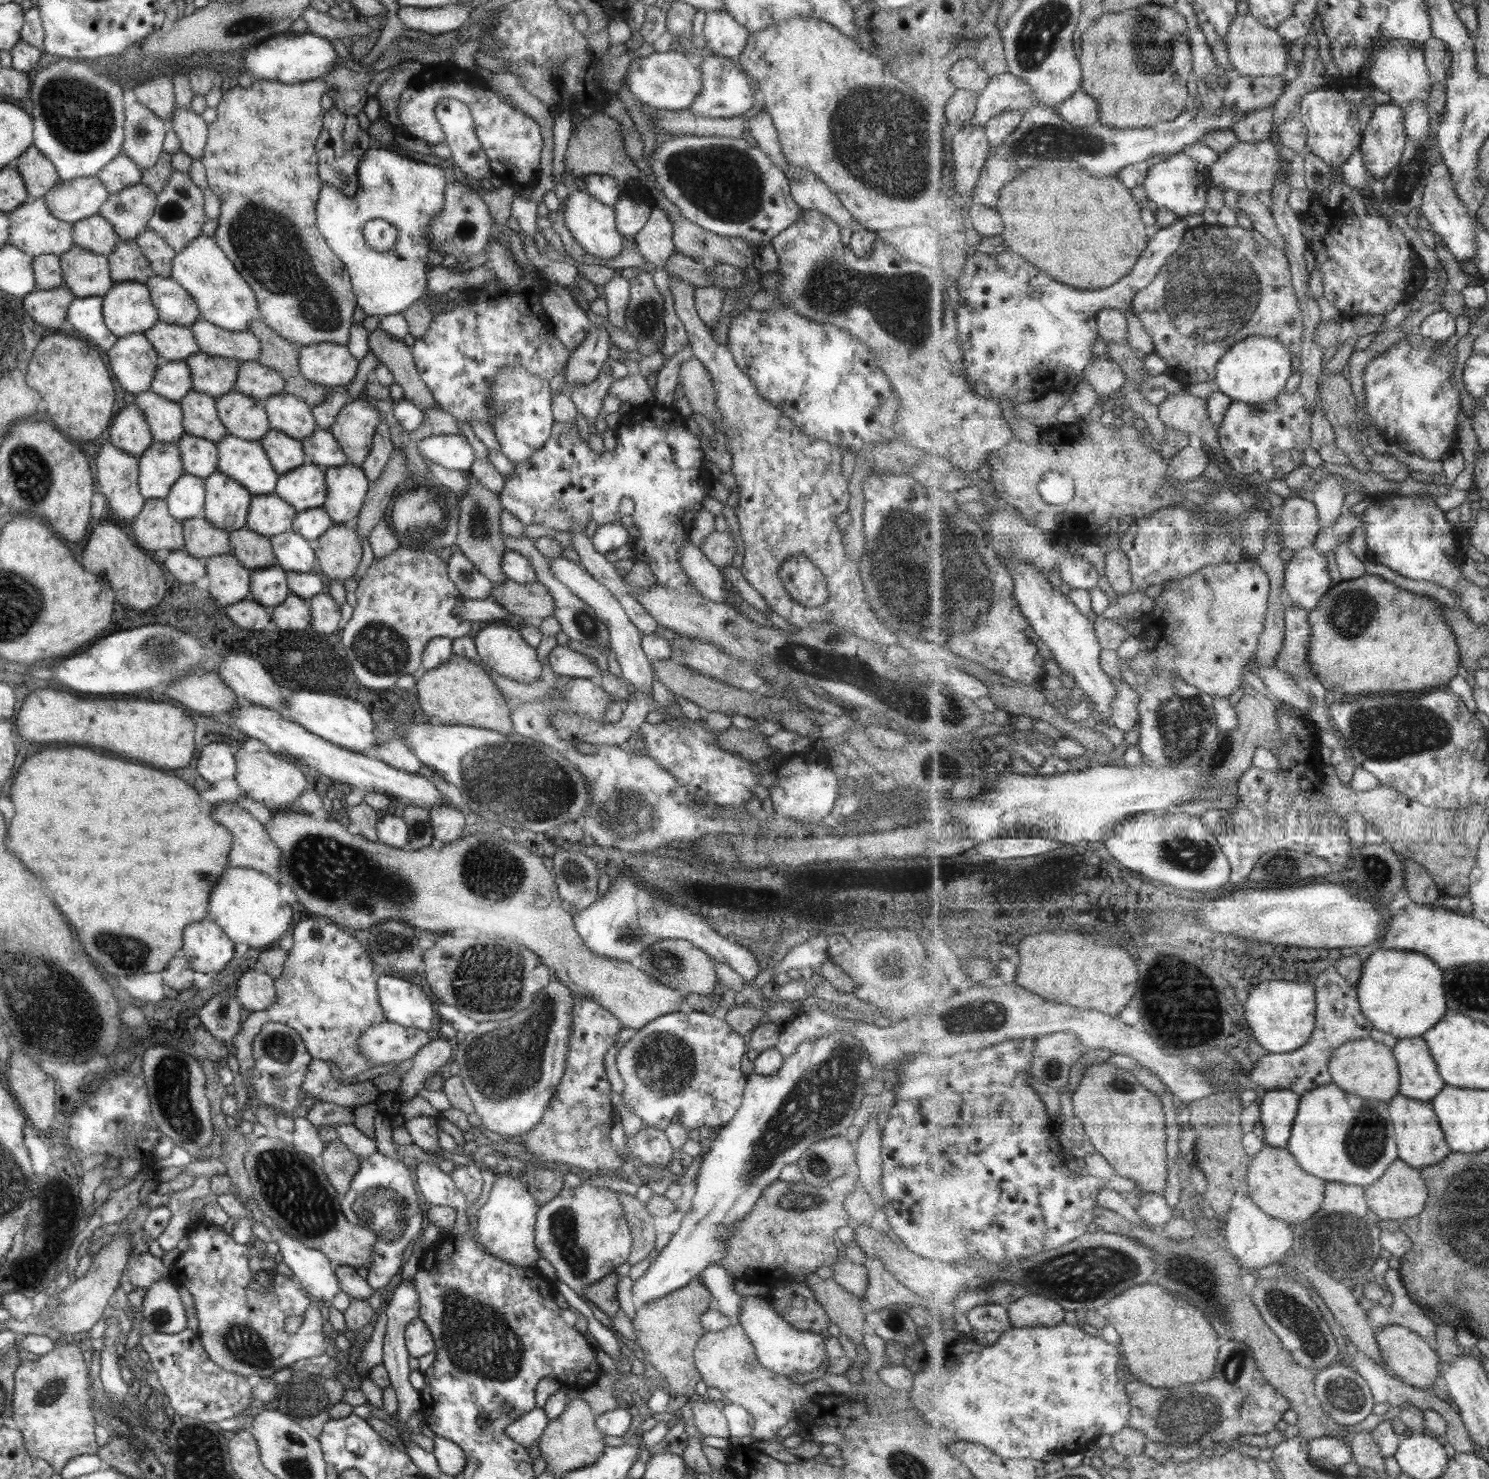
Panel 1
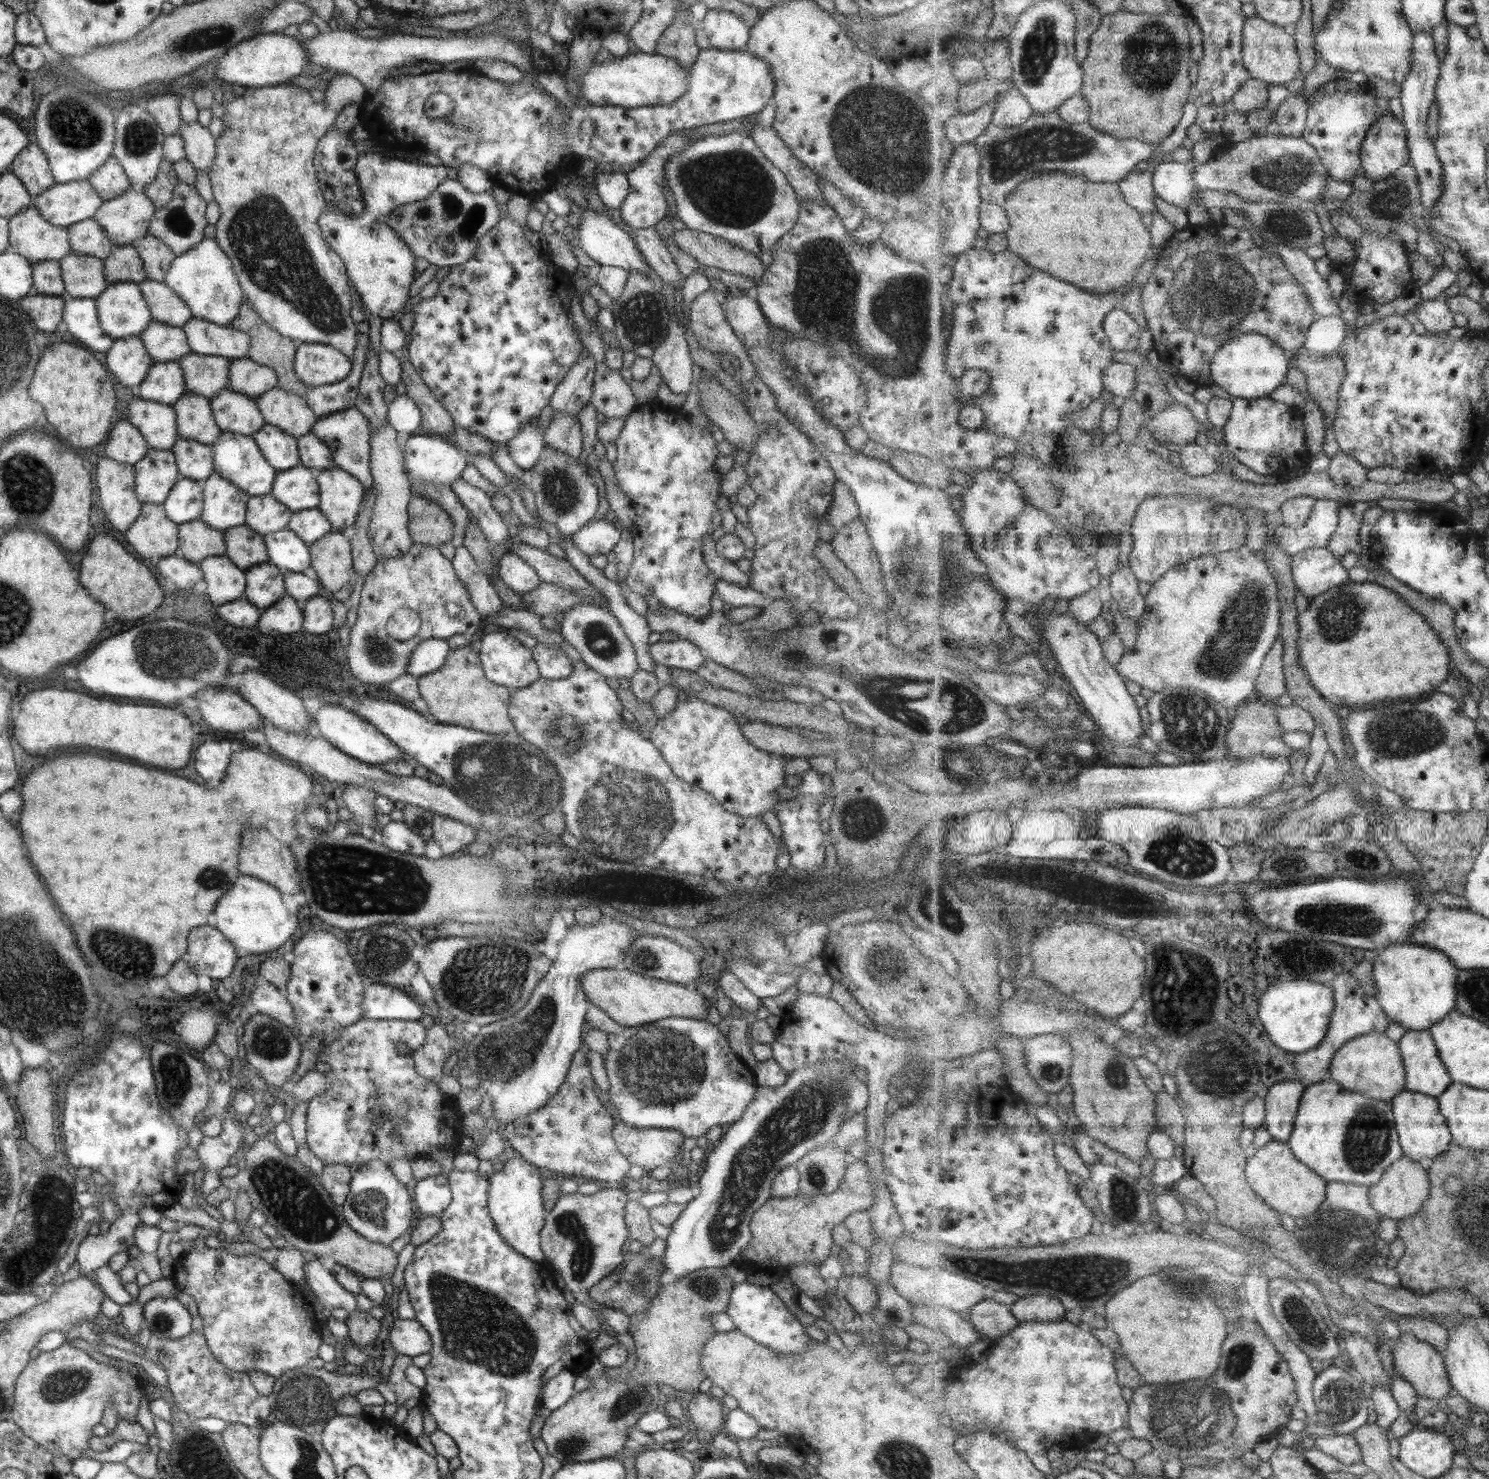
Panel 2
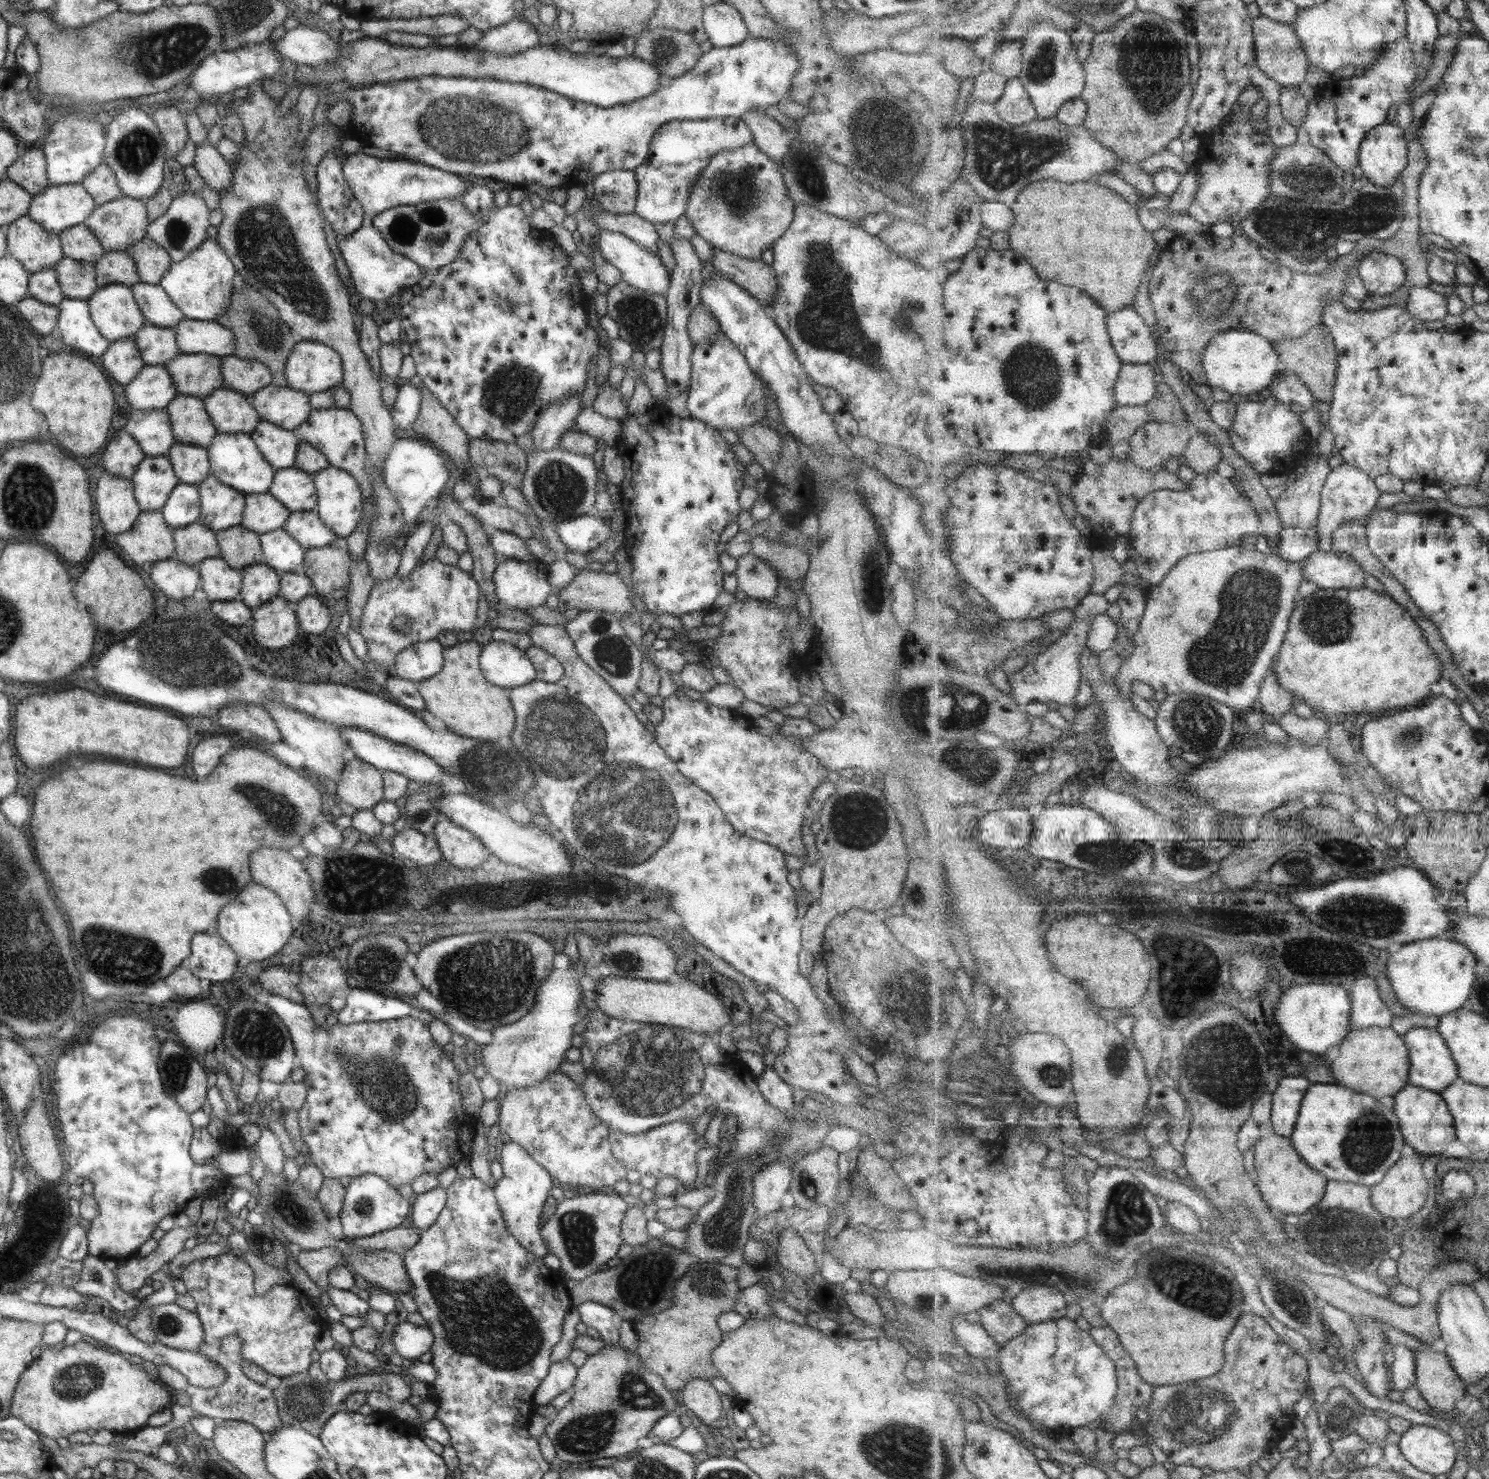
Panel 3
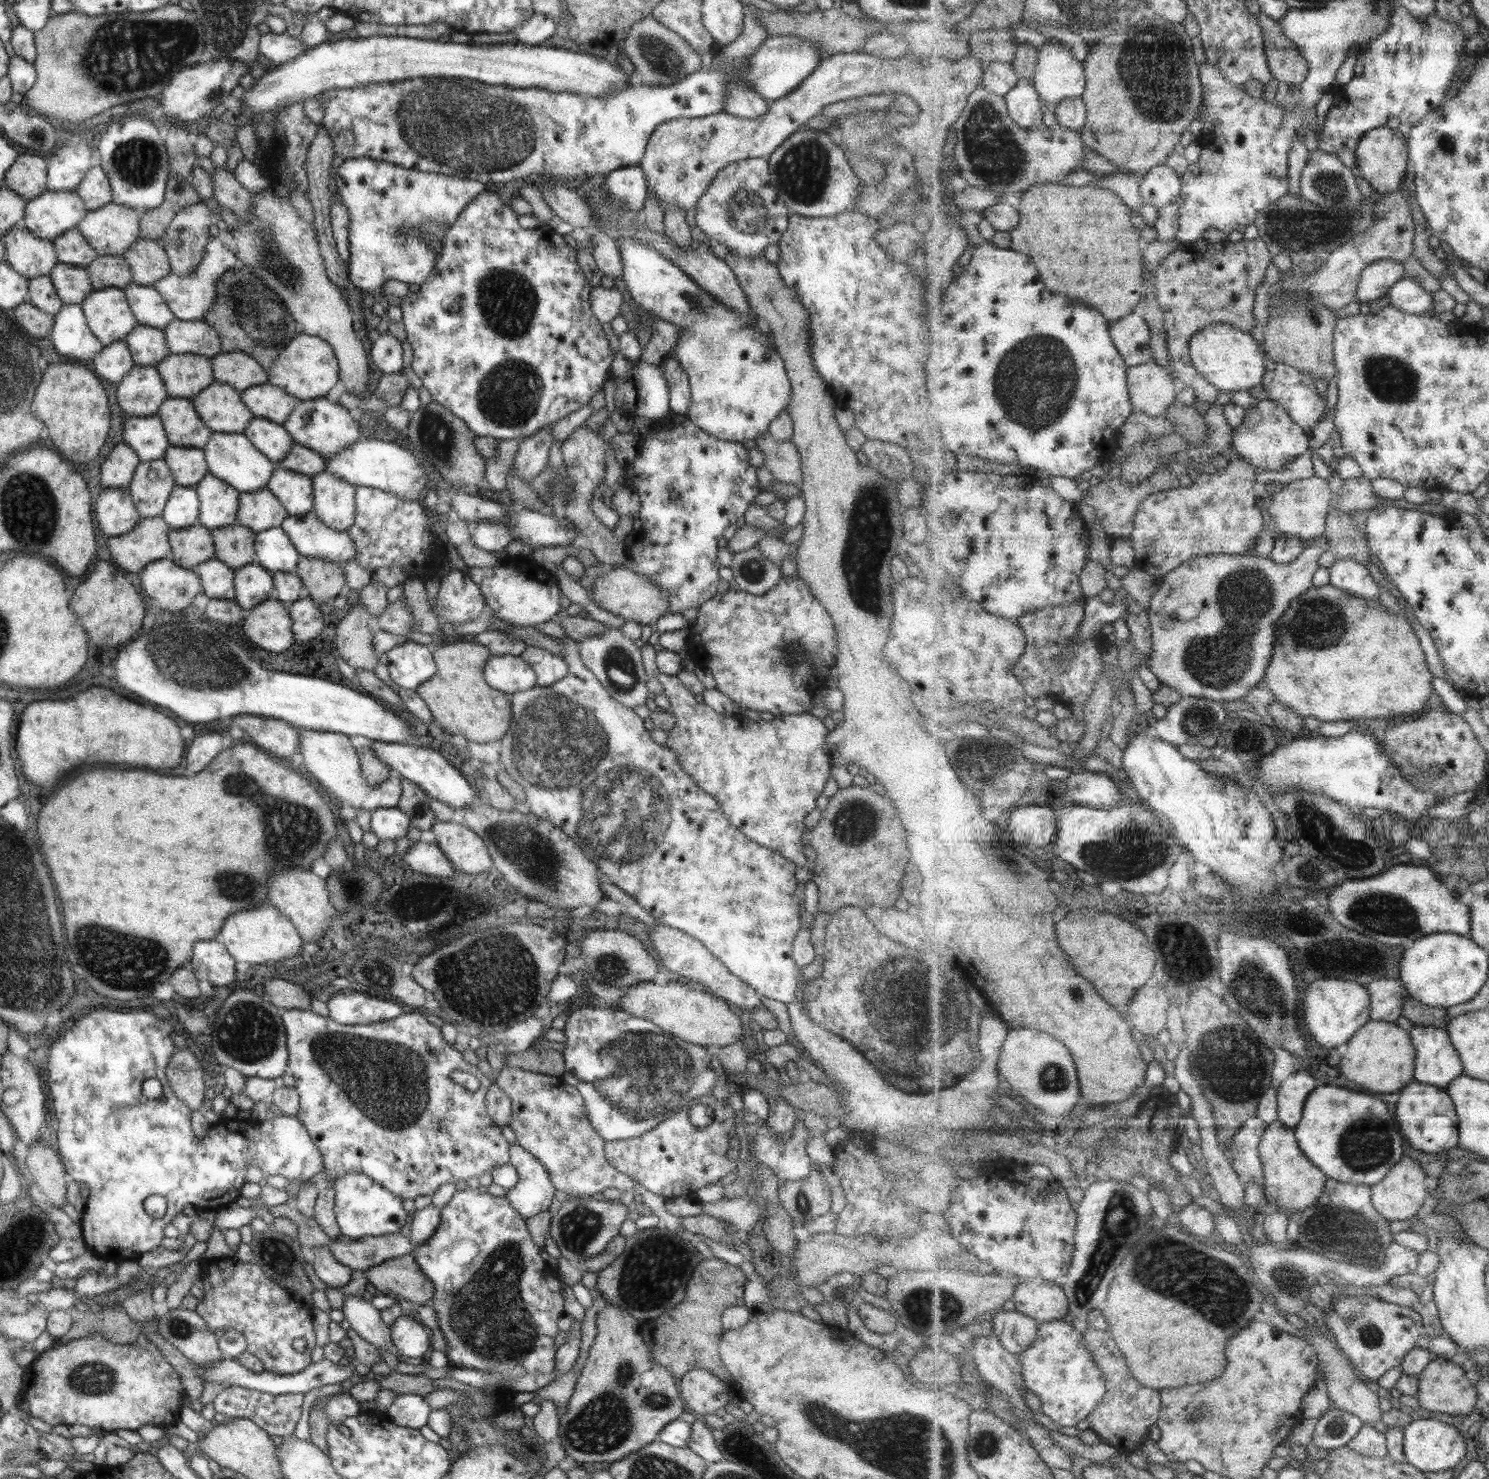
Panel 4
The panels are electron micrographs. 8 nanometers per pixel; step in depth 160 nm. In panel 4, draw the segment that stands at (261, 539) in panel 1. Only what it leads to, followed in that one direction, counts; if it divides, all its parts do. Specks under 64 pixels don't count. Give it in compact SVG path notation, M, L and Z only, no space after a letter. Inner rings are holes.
M233 522L211 531L214 559L229 569L255 563L254 533L246 526Z

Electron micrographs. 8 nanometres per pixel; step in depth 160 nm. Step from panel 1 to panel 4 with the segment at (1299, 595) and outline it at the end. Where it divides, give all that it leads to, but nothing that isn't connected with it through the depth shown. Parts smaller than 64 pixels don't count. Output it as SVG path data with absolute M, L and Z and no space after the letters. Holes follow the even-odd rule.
M1349 558L1336 559L1329 567L1329 571L1331 571L1331 584L1361 598L1380 602L1380 585L1373 580L1366 565Z

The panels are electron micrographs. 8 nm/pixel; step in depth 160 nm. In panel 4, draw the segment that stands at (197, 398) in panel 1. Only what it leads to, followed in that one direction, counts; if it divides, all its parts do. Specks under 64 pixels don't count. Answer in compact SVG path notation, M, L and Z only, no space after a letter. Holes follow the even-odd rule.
M167 397L156 412L171 446L202 449L211 436L190 399Z

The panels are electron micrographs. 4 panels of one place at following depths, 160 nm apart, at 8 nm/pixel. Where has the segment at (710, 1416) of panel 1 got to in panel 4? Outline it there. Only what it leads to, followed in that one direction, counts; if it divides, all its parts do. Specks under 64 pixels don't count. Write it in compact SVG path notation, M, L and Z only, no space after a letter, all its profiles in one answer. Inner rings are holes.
M691 1369L679 1380L679 1393L685 1406L695 1414L714 1414L727 1403L723 1381L707 1370Z

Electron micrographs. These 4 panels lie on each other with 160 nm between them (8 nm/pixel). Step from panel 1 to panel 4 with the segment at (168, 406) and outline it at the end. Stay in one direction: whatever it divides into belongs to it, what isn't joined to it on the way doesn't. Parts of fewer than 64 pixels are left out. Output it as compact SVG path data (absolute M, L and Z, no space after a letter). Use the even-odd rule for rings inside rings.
M156 414L129 418L123 424L122 434L122 442L133 450L141 462L162 459L170 445L160 418Z

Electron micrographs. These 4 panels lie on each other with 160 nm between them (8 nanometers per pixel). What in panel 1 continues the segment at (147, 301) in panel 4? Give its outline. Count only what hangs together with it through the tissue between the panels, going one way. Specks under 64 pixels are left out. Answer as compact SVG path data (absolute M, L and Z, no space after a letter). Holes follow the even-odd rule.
M152 274L144 285L149 289L159 321L189 327L199 318L195 301L170 276Z

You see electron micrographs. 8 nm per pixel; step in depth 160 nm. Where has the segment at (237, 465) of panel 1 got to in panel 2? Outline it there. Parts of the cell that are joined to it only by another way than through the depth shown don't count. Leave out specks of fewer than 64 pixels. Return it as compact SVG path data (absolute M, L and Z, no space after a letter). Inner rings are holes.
M220 432L210 447L213 470L221 478L234 484L250 497L270 494L276 470L273 470L264 459L252 436Z

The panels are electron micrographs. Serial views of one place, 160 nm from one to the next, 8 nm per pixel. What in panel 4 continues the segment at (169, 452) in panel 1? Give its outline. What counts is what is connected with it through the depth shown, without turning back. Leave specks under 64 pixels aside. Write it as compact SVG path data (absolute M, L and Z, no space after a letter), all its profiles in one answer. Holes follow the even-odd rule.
M163 459L139 461L127 486L129 496L141 519L160 516L174 480Z

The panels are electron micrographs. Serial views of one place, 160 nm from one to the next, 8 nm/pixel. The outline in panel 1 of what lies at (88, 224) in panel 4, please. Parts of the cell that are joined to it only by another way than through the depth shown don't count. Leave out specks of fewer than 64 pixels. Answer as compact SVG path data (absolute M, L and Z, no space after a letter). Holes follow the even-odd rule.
M139 182L116 193L108 193L97 214L109 222L118 240L124 241L134 239L146 230L155 206L156 194Z

